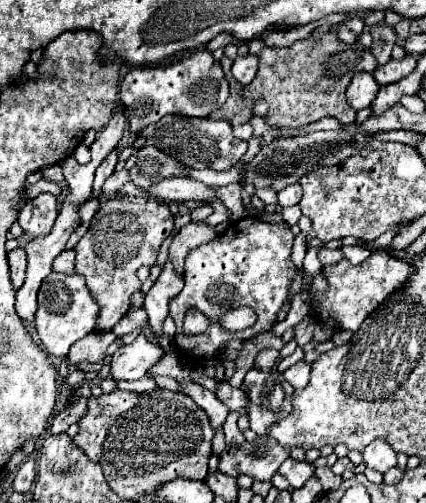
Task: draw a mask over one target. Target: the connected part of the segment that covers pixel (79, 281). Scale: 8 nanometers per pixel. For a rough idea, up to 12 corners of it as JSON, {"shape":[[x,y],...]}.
{"shape":[[51,272],[37,298],[35,330],[51,356],[95,330],[83,276]]}

